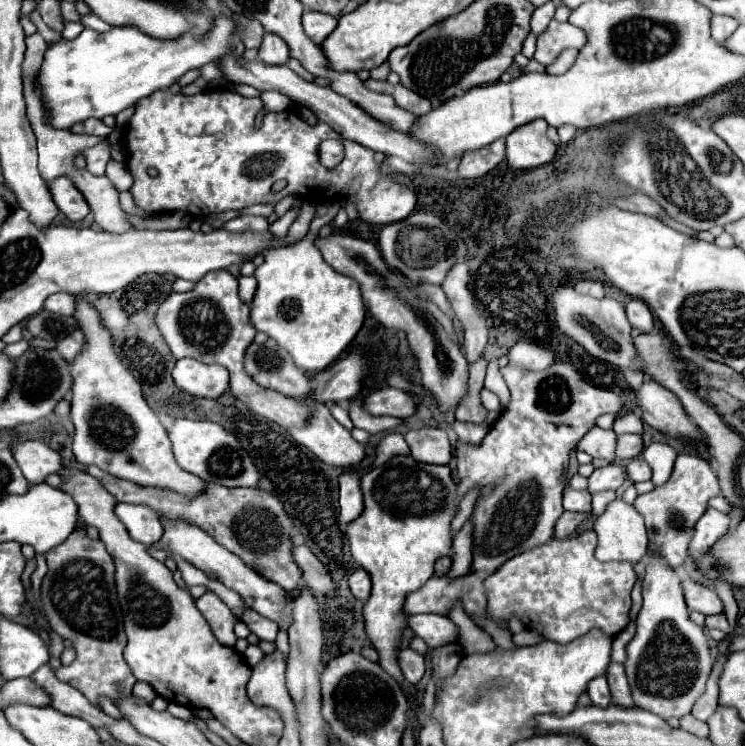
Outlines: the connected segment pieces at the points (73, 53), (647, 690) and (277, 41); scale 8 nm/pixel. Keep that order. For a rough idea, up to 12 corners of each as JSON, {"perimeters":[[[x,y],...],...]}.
{"perimeters":[[[135,27],[49,43],[33,77],[47,123],[117,115],[233,47]],[[655,553],[625,673],[637,707],[685,717],[713,659]],[[265,33],[259,61],[285,65],[289,47],[275,33]]]}

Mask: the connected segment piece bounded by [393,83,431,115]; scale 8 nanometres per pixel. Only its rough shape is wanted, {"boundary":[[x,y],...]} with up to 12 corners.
{"boundary":[[393,87],[399,107],[425,115],[431,111],[429,99],[405,89]]}

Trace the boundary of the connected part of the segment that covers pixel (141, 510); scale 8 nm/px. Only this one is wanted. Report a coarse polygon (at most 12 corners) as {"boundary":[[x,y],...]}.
{"boundary":[[117,503],[115,515],[147,547],[163,537],[149,505]]}

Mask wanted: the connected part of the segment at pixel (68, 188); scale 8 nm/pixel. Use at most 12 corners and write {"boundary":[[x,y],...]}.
{"boundary":[[57,177],[51,195],[69,221],[81,221],[89,213],[85,197],[69,181]]}

